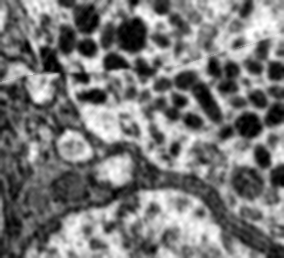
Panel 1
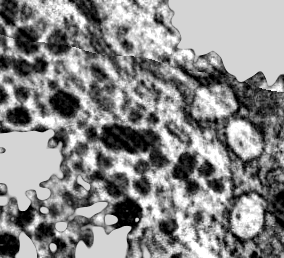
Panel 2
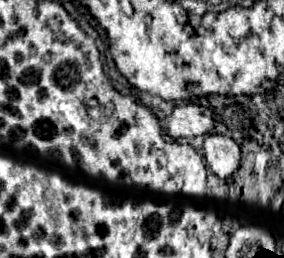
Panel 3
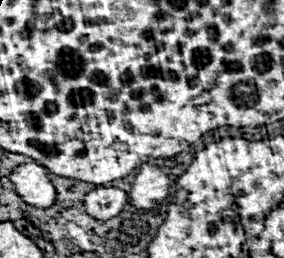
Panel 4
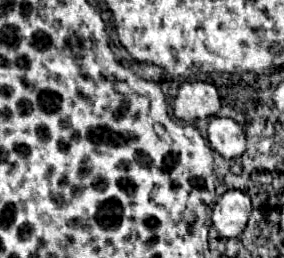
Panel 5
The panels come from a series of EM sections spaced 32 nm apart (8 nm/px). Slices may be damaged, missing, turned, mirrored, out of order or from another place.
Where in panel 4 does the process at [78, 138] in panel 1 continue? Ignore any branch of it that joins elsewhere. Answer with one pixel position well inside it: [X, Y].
[103, 203]

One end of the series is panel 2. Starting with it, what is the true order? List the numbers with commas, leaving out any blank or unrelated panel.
2, 5, 3, 1, 4

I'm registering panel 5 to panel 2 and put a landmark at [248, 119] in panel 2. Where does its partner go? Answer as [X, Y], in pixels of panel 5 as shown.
[231, 117]

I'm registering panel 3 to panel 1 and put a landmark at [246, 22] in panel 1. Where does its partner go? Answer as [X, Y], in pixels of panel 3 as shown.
[1, 173]

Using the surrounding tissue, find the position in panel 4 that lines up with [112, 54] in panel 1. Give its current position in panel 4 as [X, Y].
[73, 92]

